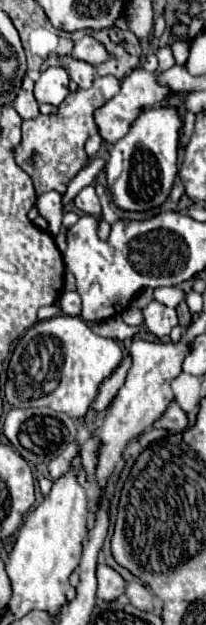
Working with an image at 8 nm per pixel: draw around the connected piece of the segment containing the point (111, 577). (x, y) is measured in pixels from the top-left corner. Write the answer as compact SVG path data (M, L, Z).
M98 564L98 600L104 600L104 602L112 602L116 600L120 594L124 594L124 588L126 588L126 582L124 578L112 570L110 566L106 564Z

